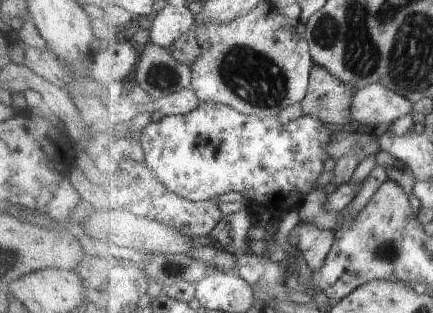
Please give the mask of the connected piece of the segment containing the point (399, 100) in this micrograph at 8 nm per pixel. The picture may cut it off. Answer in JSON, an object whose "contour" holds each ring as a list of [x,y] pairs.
{"contour":[[[379,83],[370,84],[363,90],[358,90],[352,98],[352,118],[355,122],[368,124],[369,127],[379,126],[379,124],[393,124],[395,120],[413,114],[414,102],[405,98],[403,95],[397,94],[395,91],[389,90],[386,86]]]}

